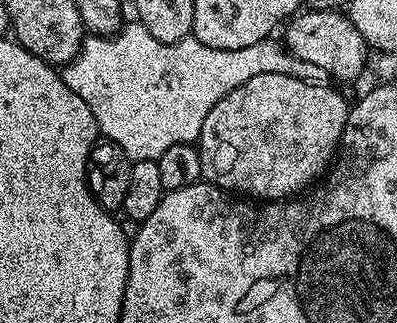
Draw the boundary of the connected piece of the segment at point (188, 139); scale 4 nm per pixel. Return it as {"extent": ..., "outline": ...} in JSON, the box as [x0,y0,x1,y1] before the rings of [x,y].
{"extent":[61,23,329,163],"outline":[[[138,23],[124,24],[119,32],[111,37],[84,36],[79,54],[68,65],[62,66],[61,76],[69,87],[85,99],[89,111],[93,111],[93,119],[97,123],[100,134],[106,140],[117,143],[121,151],[132,163],[136,161],[158,161],[169,147],[189,145],[198,142],[201,123],[205,123],[205,115],[220,101],[229,95],[229,91],[237,91],[241,83],[249,83],[253,75],[269,75],[284,73],[302,81],[311,81],[314,85],[326,85],[329,78],[321,67],[313,67],[313,63],[305,63],[294,57],[275,39],[261,43],[253,43],[253,47],[241,47],[237,51],[225,51],[205,47],[205,43],[196,41],[194,36],[187,37],[178,43],[161,43],[149,35],[149,31]]]}

